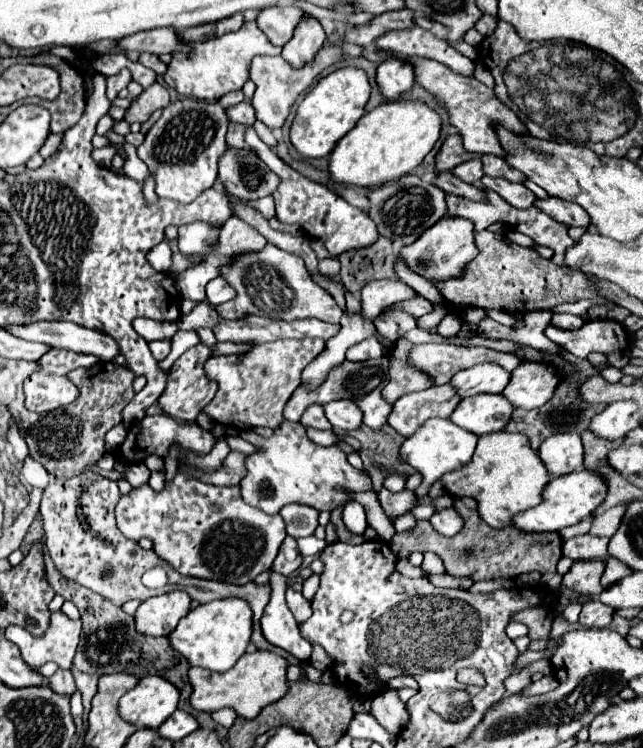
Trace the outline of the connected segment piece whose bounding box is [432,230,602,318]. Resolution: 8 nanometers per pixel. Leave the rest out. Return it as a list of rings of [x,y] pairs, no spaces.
[[[490,230],[476,232],[478,256],[466,264],[466,270],[458,278],[446,282],[432,282],[442,294],[450,314],[462,318],[470,308],[494,308],[508,314],[528,314],[528,310],[550,310],[562,302],[578,302],[586,298],[602,298],[594,290],[594,282],[580,270],[558,266],[552,260],[544,260],[536,250],[522,248],[506,238],[494,236]]]

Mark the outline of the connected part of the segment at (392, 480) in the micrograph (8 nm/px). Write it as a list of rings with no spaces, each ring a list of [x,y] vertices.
[[[392,474],[384,480],[384,486],[390,490],[390,492],[398,492],[398,490],[404,490],[404,484],[406,484],[406,476],[400,476],[400,474]]]

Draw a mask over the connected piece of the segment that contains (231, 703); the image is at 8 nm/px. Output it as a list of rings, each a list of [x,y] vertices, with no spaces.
[[[256,650],[246,652],[228,672],[210,672],[204,668],[190,668],[188,678],[192,684],[190,704],[200,712],[216,712],[222,708],[232,708],[242,718],[256,718],[264,706],[282,698],[288,690],[286,686],[286,666],[288,662],[272,652]]]

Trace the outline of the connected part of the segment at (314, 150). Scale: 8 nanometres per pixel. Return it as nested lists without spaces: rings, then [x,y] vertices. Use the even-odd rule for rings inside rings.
[[[346,66],[340,68],[326,78],[322,78],[312,92],[298,104],[296,116],[290,126],[290,142],[304,158],[324,158],[336,146],[336,142],[356,126],[356,122],[364,116],[364,106],[370,98],[370,82],[364,70]]]

